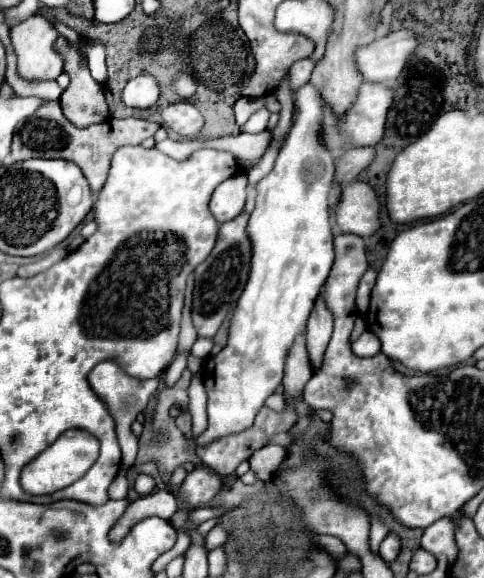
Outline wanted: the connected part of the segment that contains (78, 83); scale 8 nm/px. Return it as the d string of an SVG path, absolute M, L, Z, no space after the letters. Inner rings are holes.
M64 37L58 39L56 49L64 53L64 71L70 75L70 85L60 97L66 119L76 127L88 127L108 119L104 89L90 77L88 65L82 63L78 51Z

